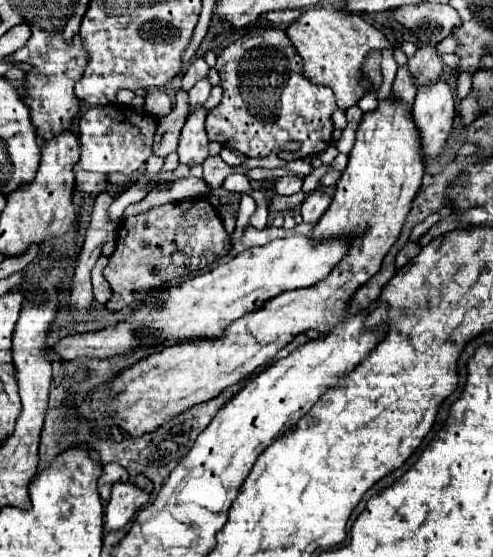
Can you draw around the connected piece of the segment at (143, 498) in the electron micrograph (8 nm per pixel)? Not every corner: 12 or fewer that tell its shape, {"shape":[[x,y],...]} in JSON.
{"shape":[[115,483],[105,529],[123,529],[147,505],[149,493],[135,483]]}

